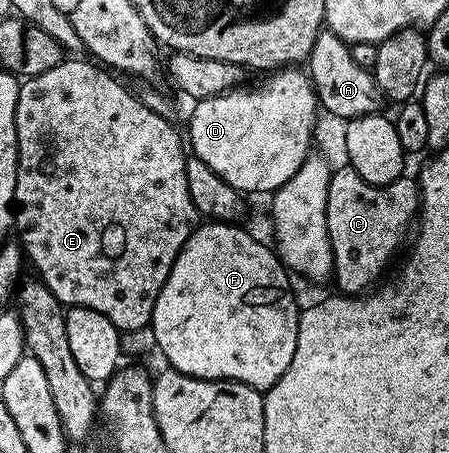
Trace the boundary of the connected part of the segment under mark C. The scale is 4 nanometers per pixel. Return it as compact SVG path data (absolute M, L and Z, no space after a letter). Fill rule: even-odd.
M353 168L337 169L331 174L325 220L329 243L332 244L333 282L340 294L366 294L376 284L374 281L390 267L395 252L402 247L407 237L407 228L410 225L412 228L416 220L418 196L387 197L387 193L386 188L361 179L361 175L357 175Z

